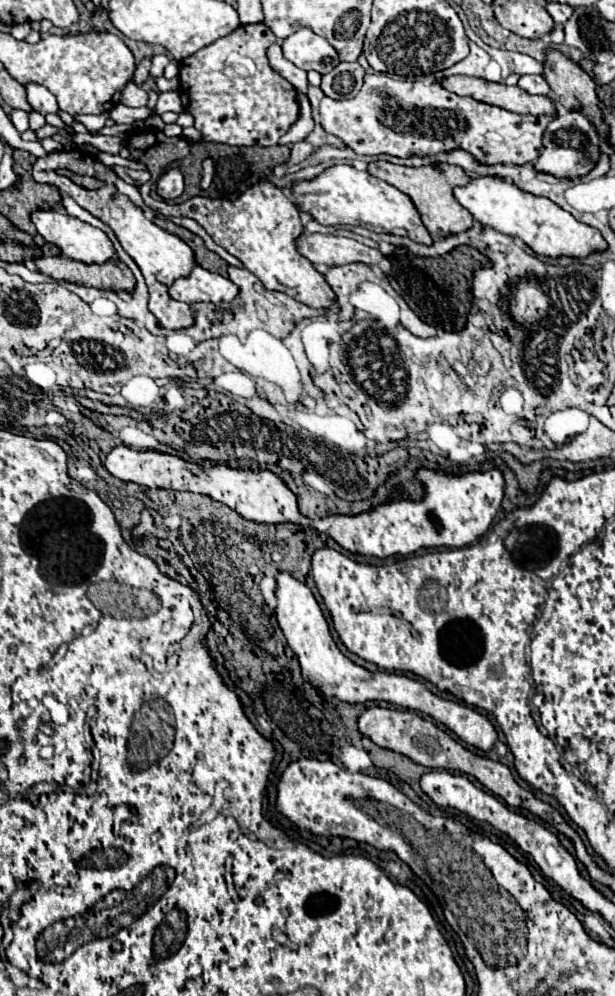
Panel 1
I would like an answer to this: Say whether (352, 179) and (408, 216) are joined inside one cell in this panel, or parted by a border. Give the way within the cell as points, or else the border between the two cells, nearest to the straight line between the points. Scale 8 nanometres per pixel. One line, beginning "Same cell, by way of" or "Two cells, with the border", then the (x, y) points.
Same cell, by way of (405, 215)

